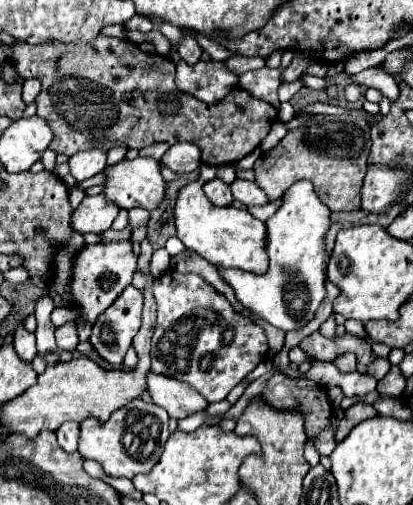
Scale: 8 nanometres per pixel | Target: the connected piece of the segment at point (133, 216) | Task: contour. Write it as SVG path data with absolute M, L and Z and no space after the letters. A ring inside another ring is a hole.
M130 209L128 210L128 217L132 231L135 231L148 223L149 212L145 209Z

